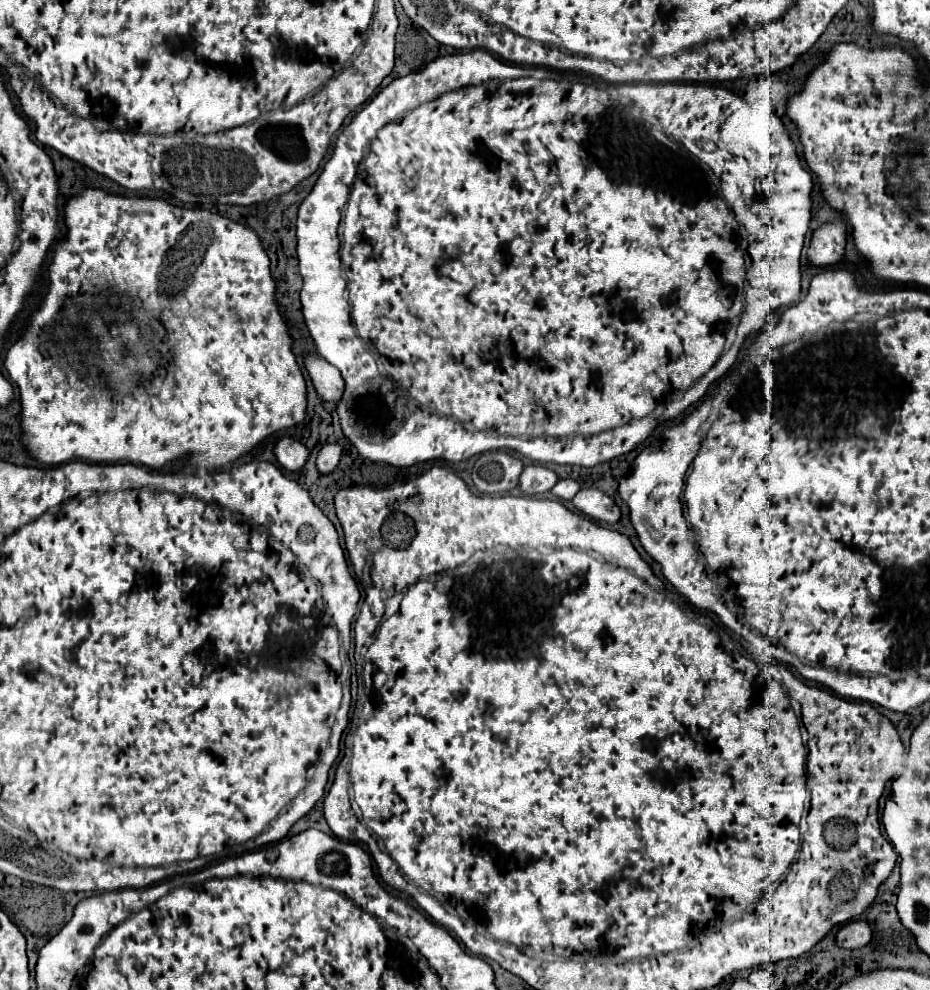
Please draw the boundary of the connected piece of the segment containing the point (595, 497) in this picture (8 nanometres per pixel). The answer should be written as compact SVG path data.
M580 489L576 493L576 497L572 499L572 503L578 511L582 511L584 515L588 515L596 521L612 525L620 519L618 505L598 489Z

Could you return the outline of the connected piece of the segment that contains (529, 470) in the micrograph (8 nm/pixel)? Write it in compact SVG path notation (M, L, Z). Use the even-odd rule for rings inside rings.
M528 465L520 475L520 491L526 495L540 495L544 491L550 491L556 485L556 481L558 475L552 469L540 465Z

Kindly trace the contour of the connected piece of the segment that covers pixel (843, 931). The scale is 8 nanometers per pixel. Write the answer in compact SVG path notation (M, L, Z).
M850 921L836 933L836 945L842 949L860 949L872 939L872 929L866 921Z

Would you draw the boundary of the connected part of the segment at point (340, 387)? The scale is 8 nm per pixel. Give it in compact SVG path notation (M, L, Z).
M306 357L306 369L310 373L310 379L318 391L318 395L324 401L338 403L344 393L344 379L336 367L328 365L320 357Z

